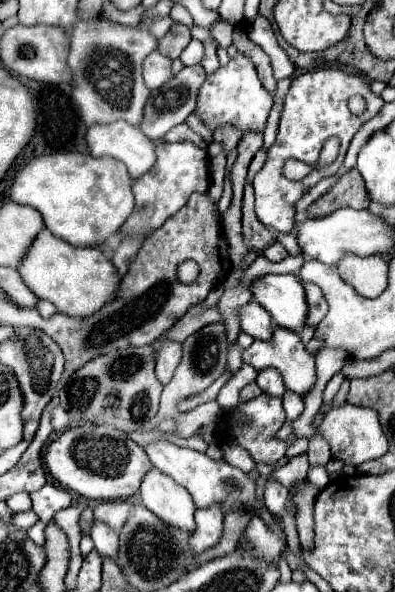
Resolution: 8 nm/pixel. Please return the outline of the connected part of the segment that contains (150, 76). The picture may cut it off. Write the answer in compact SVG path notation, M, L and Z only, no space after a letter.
M153 50L145 60L143 60L143 78L145 78L145 84L149 90L155 90L157 86L169 82L173 78L173 72L171 72L171 58L163 56L157 50Z

